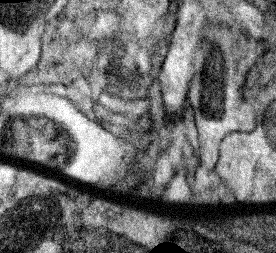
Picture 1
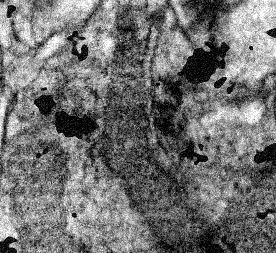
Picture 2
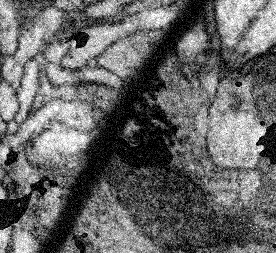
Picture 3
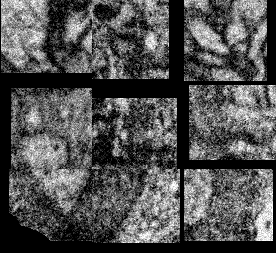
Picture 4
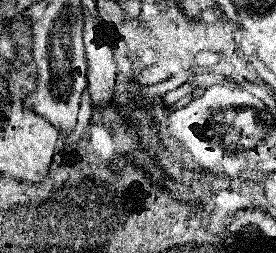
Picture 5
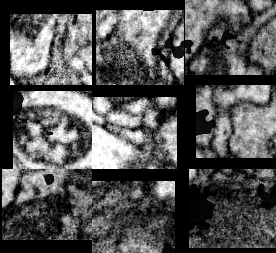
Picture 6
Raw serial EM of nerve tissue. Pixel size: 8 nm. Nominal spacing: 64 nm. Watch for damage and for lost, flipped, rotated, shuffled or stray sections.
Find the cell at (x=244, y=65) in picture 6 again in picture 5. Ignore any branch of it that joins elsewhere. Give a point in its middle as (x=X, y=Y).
(x=55, y=25)

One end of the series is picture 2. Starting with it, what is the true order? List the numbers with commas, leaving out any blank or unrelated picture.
2, 4, 3, 5, 1, 6

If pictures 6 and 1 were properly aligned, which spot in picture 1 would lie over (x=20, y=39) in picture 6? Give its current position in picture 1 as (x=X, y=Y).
(x=10, y=37)

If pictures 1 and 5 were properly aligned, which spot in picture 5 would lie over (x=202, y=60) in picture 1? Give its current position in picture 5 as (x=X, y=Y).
(x=71, y=42)

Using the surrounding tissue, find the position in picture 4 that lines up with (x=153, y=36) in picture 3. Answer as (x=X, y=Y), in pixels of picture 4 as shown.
(x=127, y=15)

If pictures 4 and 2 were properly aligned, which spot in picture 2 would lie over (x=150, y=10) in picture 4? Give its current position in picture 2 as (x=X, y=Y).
(x=109, y=16)

